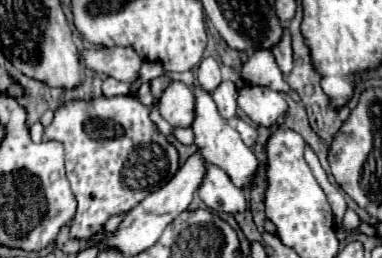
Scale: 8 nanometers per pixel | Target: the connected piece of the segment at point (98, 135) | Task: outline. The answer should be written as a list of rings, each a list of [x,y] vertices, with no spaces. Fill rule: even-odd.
[[[132,95],[100,97],[100,99],[72,99],[56,107],[54,121],[46,127],[44,139],[54,139],[64,145],[66,151],[66,177],[72,185],[72,193],[78,201],[76,215],[70,219],[72,239],[90,239],[112,215],[124,215],[152,191],[158,191],[178,171],[178,151],[156,129],[148,117],[150,107],[142,105]]]

